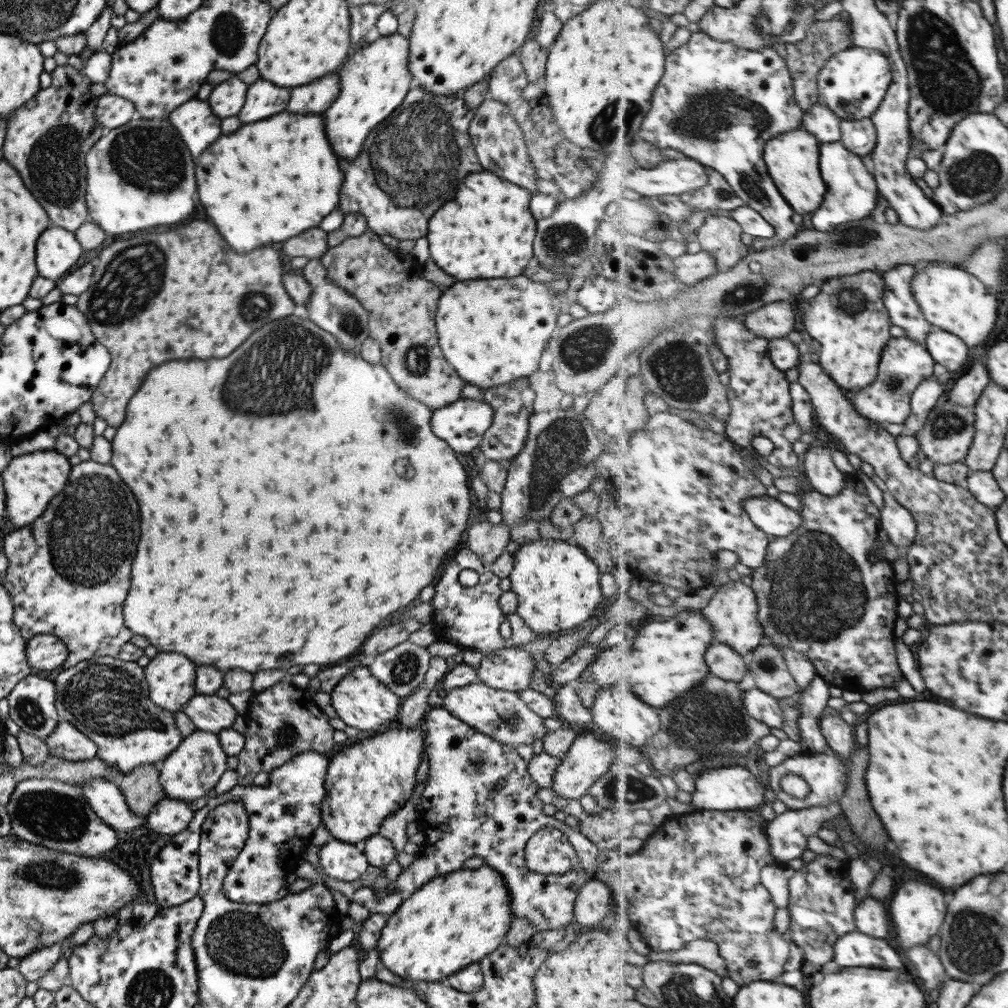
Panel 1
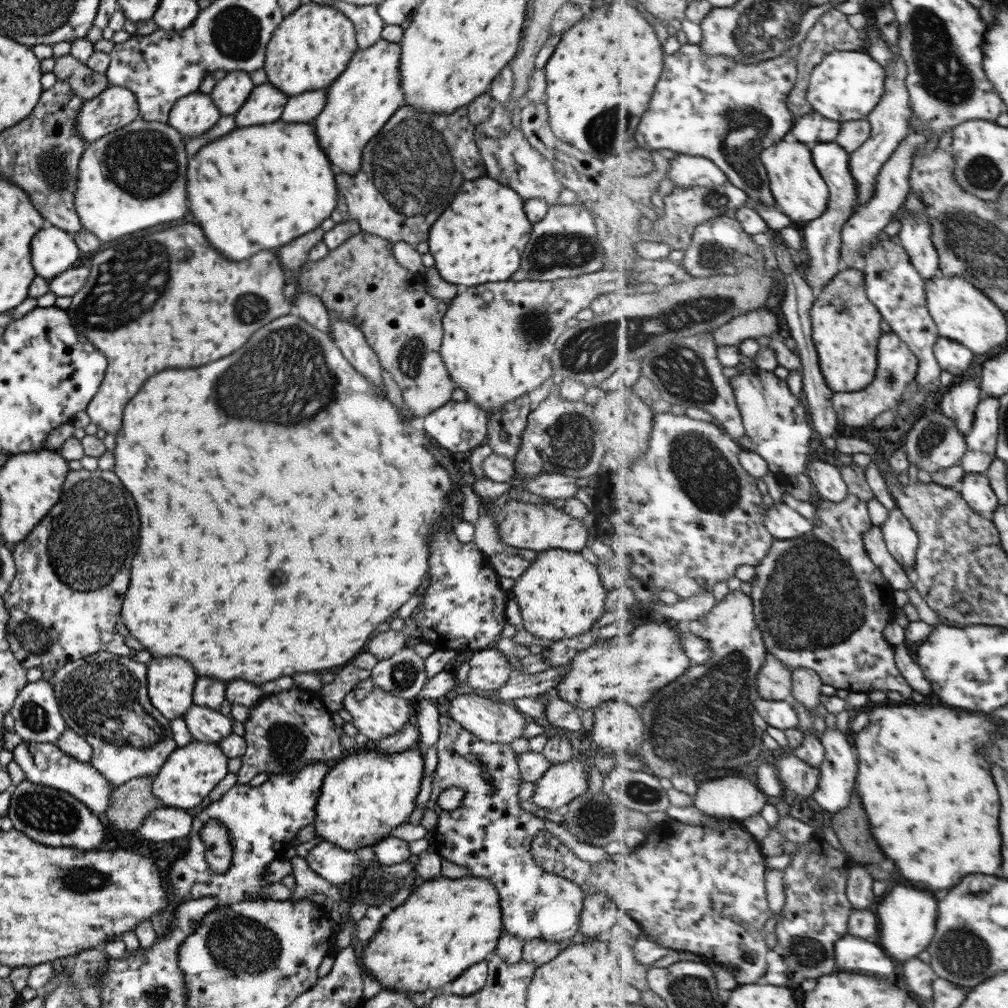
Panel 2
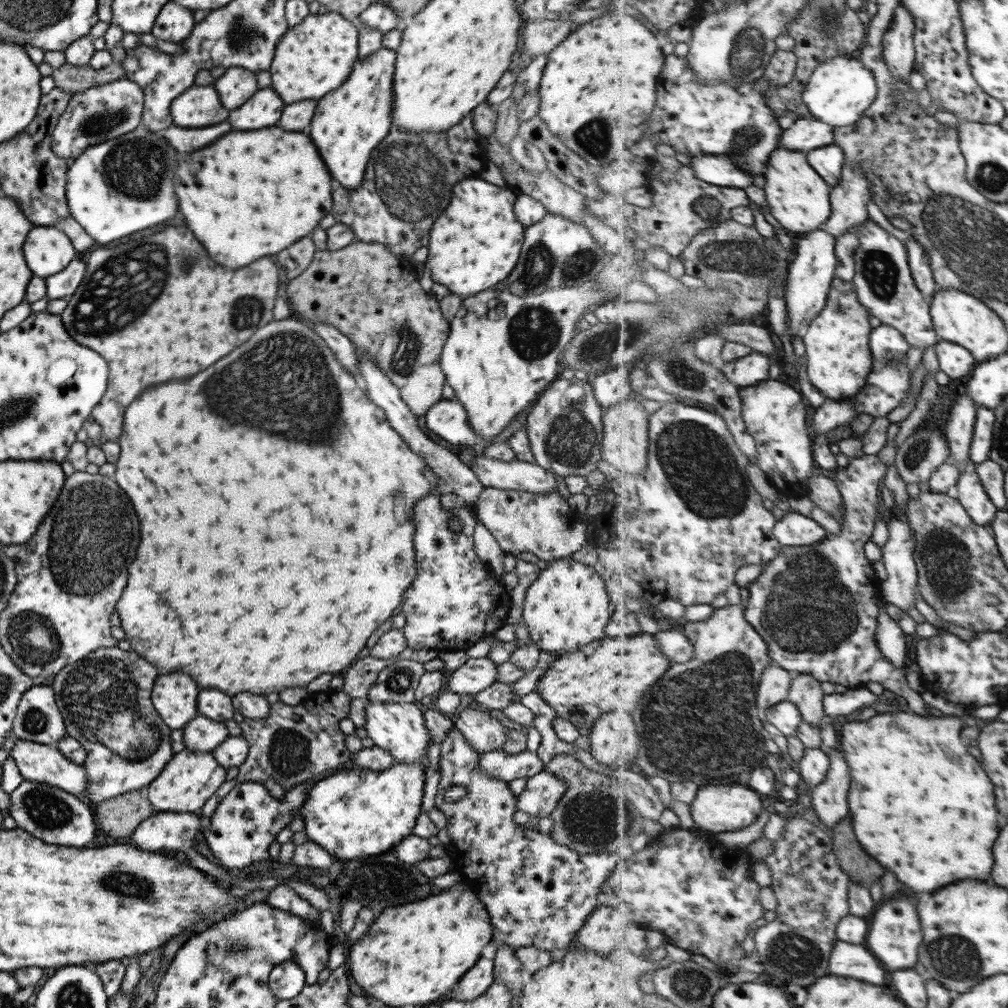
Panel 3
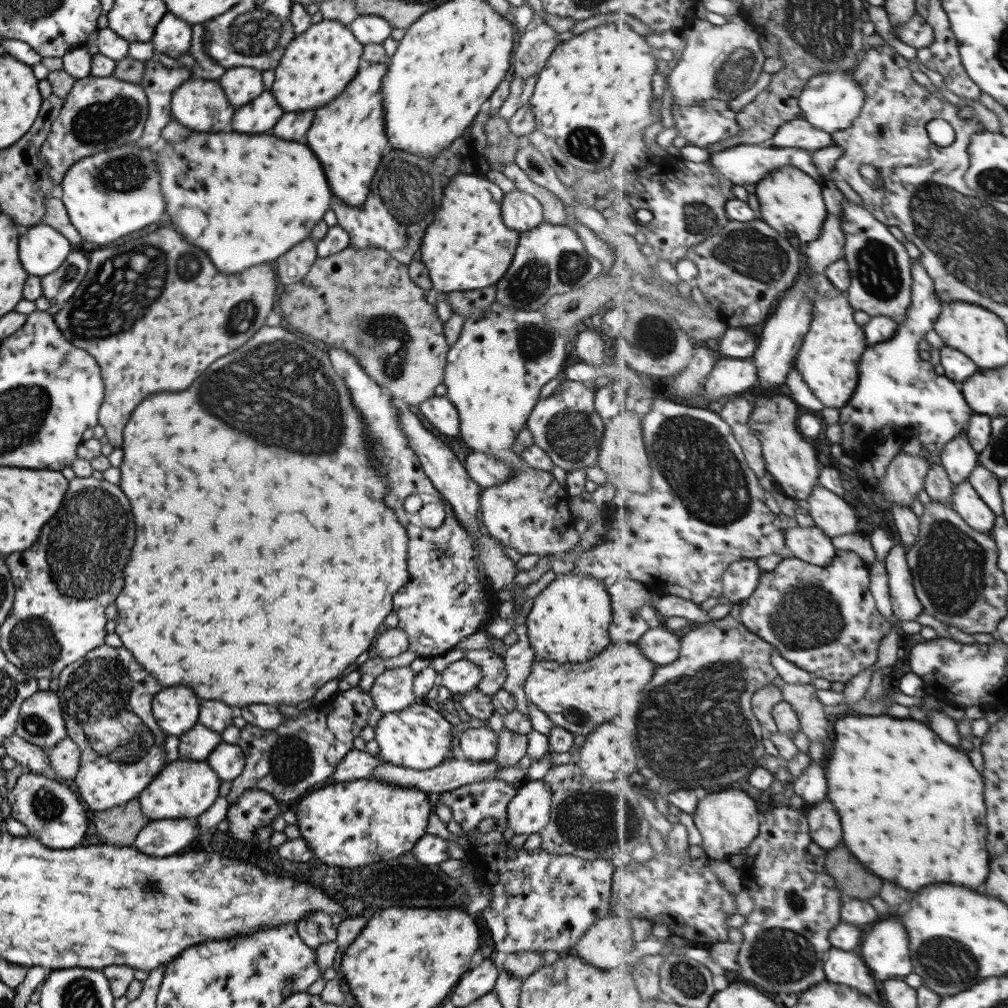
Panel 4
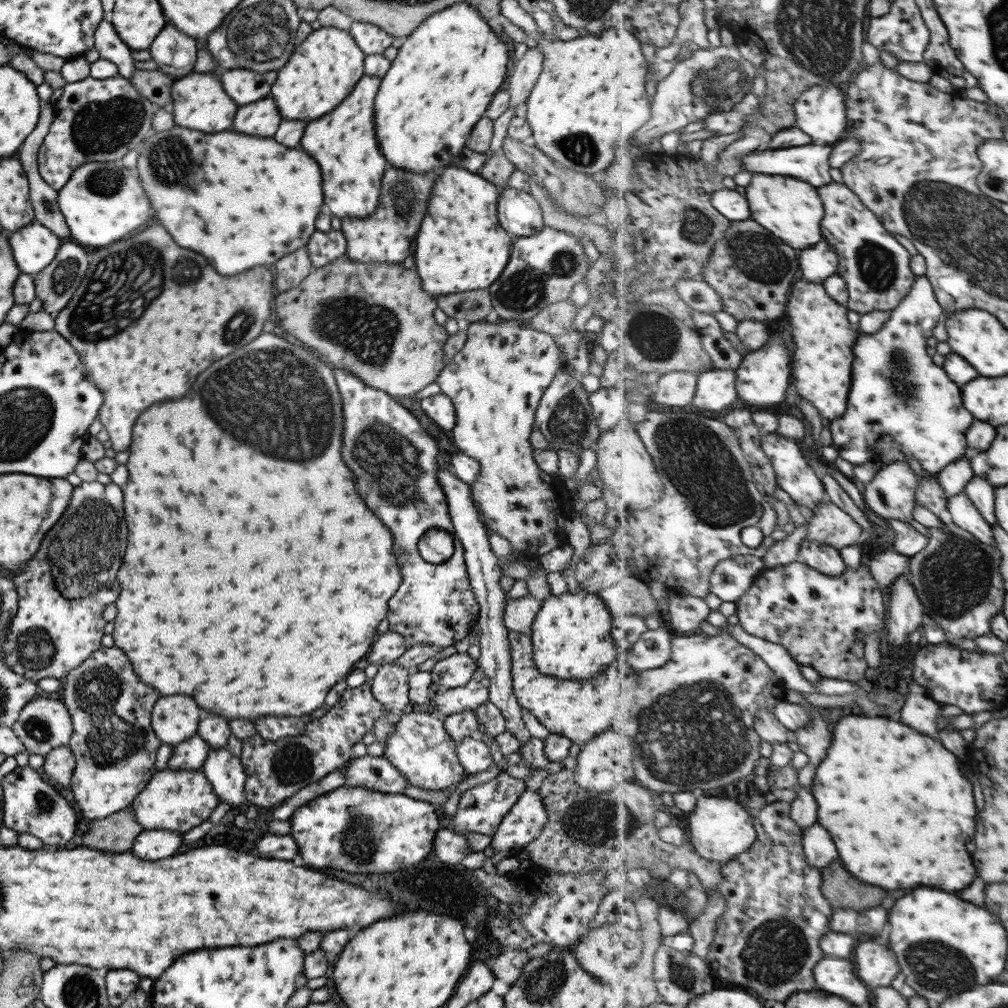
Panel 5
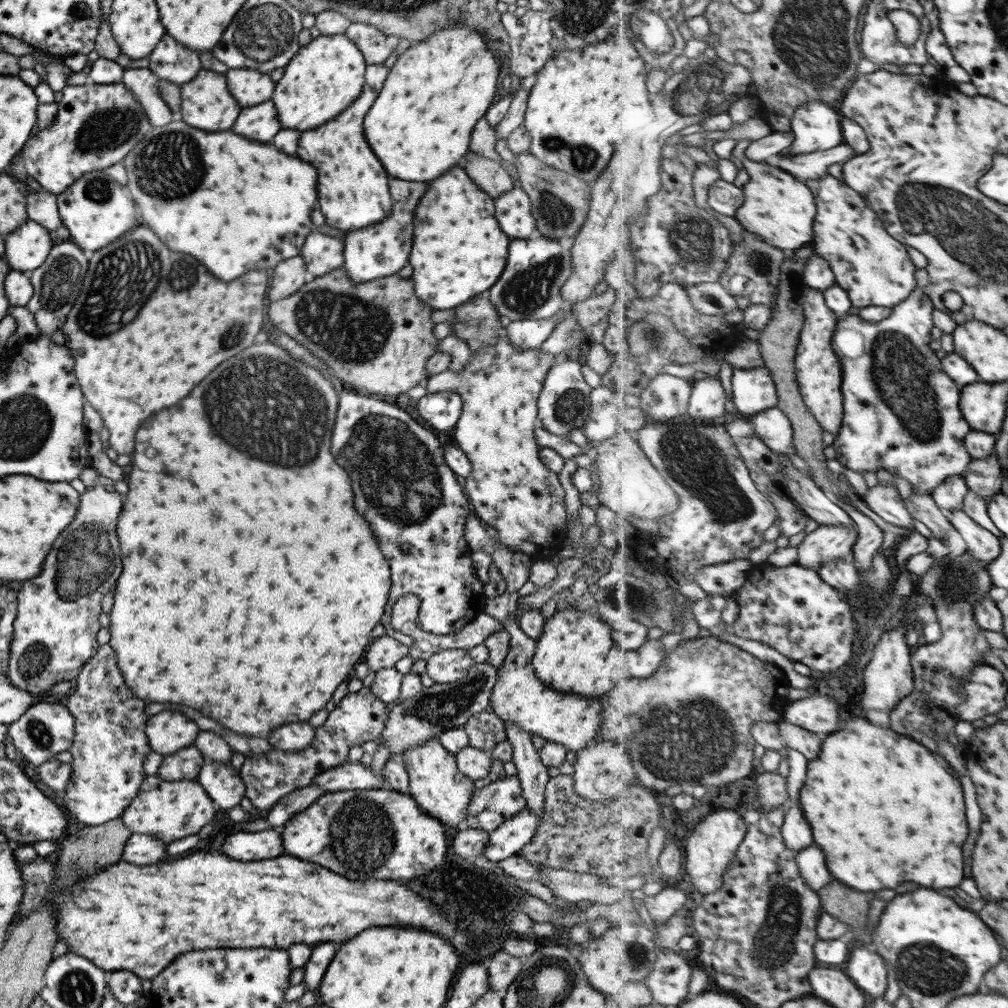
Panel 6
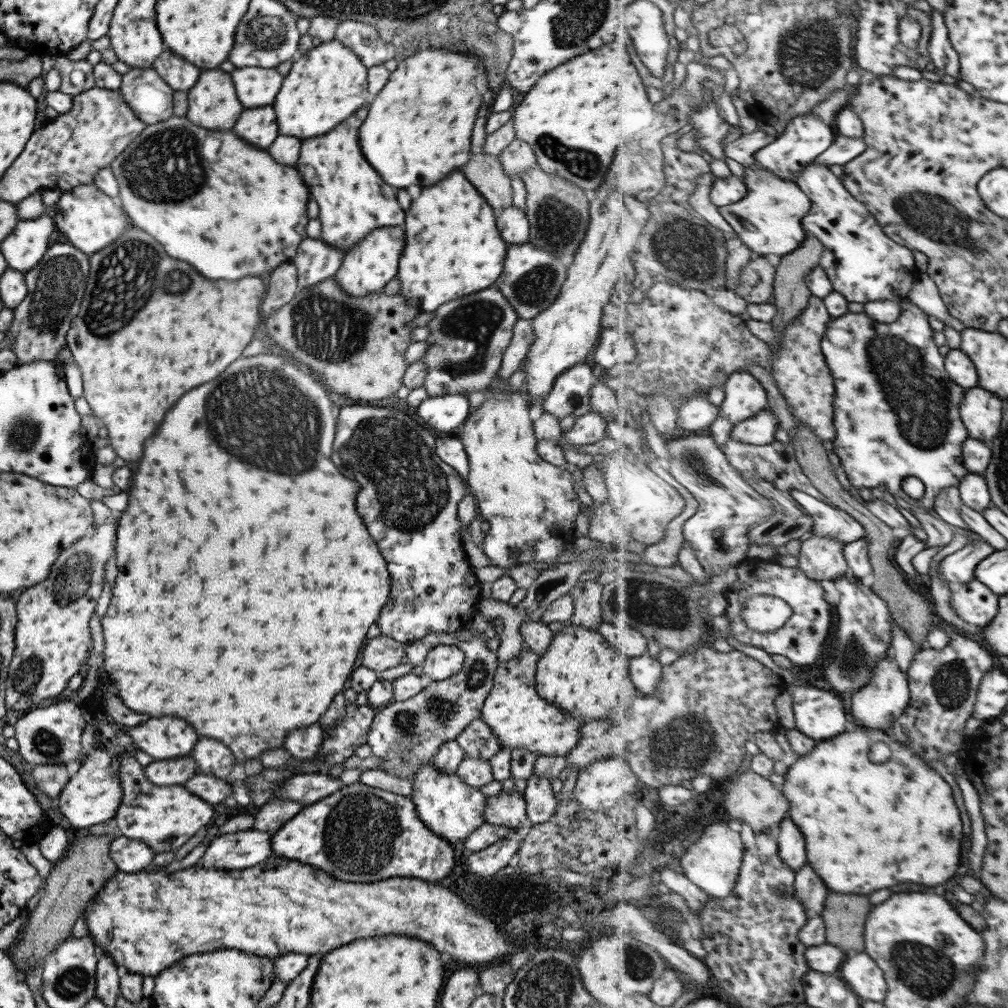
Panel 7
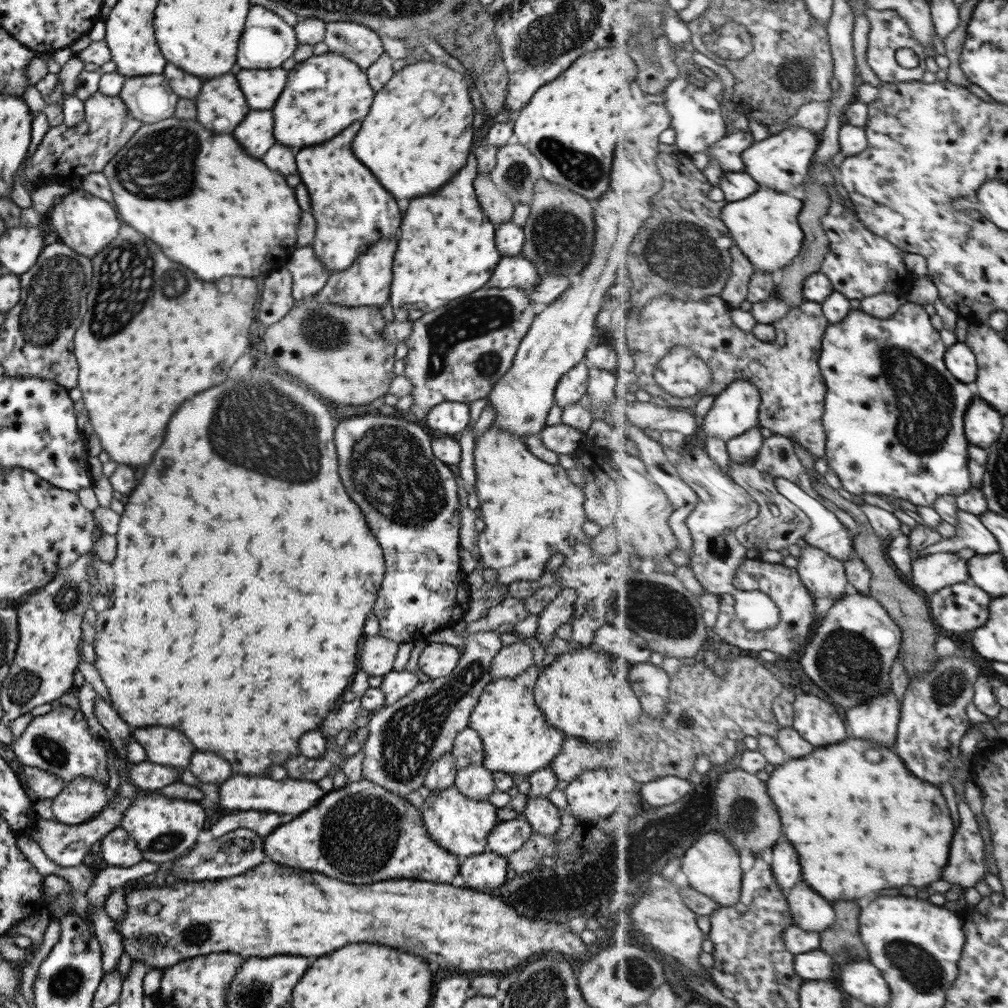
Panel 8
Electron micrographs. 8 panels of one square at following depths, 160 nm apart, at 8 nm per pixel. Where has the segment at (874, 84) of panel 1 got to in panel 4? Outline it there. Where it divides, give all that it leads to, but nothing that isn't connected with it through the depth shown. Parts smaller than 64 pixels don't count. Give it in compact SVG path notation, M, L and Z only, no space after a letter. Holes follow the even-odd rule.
M854 70L835 71L812 76L801 93L799 102L801 115L815 128L833 134L852 127L865 106L866 92L857 82Z

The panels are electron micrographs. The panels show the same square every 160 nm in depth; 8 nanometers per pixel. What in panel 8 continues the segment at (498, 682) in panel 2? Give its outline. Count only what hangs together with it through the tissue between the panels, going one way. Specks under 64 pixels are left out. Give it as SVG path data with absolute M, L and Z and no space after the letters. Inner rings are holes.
M426 643L418 655L417 667L429 679L450 676L458 664L459 648L444 643Z

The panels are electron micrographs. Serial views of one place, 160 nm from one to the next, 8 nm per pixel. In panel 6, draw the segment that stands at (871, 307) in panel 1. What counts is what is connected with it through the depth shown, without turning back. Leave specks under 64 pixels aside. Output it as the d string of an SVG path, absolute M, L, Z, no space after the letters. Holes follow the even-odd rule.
M809 288L811 293L804 300L806 322L800 335L800 346L796 356L796 373L805 404L816 416L825 431L834 436L839 434L844 424L844 369L842 360L832 347L836 335L837 322L841 316L829 308L822 289Z

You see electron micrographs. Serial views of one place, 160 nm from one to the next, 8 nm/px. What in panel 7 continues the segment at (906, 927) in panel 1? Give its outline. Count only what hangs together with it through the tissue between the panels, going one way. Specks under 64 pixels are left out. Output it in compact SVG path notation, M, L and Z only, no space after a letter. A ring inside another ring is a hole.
M851 953L842 964L841 978L864 1000L883 1002L888 995L888 982L884 970L866 954Z

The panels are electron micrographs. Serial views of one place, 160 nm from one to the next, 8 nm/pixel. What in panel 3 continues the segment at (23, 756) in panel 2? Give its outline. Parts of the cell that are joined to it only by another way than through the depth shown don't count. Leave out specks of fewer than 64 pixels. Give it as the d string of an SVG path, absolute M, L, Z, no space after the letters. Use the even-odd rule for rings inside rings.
M17 739L8 755L14 760L24 780L48 784L85 800L87 780L85 769L81 765L76 765L71 759L66 759L55 746Z

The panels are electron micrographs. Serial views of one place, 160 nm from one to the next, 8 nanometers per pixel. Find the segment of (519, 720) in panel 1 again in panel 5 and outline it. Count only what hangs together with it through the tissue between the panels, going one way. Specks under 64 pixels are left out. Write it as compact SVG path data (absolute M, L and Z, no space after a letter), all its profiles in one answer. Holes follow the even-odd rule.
M476 735L464 737L456 743L455 750L457 760L465 774L472 775L487 770L492 765L488 747Z

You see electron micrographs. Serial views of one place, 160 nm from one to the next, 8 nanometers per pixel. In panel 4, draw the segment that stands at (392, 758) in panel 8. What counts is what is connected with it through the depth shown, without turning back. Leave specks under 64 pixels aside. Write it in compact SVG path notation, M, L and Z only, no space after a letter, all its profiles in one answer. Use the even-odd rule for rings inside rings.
M485 648L463 650L463 659L470 660L481 669L481 681L474 689L487 697L491 697L501 689L505 681L505 668L502 657Z

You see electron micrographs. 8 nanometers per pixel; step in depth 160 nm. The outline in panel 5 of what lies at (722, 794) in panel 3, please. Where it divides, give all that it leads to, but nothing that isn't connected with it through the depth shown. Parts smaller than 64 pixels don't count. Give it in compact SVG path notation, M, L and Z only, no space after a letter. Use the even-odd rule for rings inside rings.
M700 798L696 810L688 816L691 845L706 860L729 864L737 855L748 851L758 837L756 818L736 798Z

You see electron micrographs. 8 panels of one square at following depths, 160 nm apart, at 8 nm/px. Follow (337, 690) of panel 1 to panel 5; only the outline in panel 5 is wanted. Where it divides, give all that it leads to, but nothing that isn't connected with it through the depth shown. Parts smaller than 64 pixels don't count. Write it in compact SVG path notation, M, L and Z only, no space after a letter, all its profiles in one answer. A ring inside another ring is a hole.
M409 708L393 726L393 732L385 740L382 754L407 779L410 785L425 790L451 789L465 773L456 757L456 743L445 734L443 719L432 715L429 710Z

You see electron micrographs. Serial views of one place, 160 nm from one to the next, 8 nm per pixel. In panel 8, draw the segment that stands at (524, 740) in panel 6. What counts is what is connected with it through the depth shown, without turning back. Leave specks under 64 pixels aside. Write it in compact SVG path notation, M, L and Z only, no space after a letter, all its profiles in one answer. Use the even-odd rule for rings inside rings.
M527 798L525 804L525 820L533 832L539 835L552 835L560 825L559 811L545 798Z

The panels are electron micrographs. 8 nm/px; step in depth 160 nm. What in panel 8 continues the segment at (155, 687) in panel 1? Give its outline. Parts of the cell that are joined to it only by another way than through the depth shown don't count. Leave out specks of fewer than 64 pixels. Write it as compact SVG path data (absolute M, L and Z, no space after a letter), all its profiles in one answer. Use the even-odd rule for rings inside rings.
M137 728L131 730L130 736L143 747L147 760L179 771L188 766L194 753L189 740L173 728Z

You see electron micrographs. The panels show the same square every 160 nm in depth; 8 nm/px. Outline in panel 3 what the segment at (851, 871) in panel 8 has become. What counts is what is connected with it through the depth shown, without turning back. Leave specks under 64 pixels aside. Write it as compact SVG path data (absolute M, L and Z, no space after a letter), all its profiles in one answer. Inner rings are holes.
M885 712L885 714L877 714L875 718L871 718L869 722L847 722L841 728L842 750L844 752L849 766L851 766L851 776L853 776L853 784L851 784L851 796L849 796L849 804L851 804L851 814L853 814L853 826L857 832L857 838L861 840L863 848L875 856L877 860L889 868L891 872L897 874L897 878L901 882L905 882L907 886L911 886L915 892L935 892L947 884L953 884L957 880L963 878L979 878L979 880L989 880L989 884L995 884L991 872L995 866L996 856L993 856L993 848L996 846L996 840L1000 838L1000 821L1001 814L997 810L996 802L996 785L989 778L989 772L985 772L985 763L983 760L977 760L977 756L973 756L973 752L969 752L969 744L965 744L965 720L957 718L957 716L947 716L947 718L929 718L929 716L919 716L913 712Z

